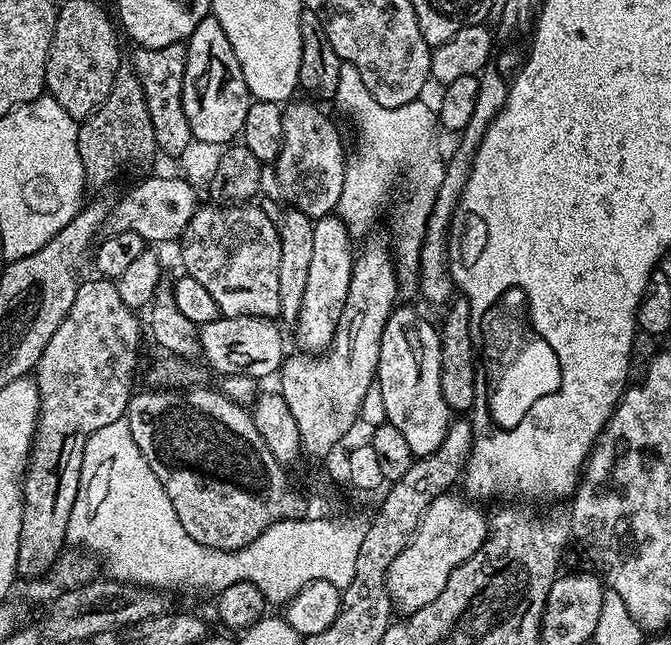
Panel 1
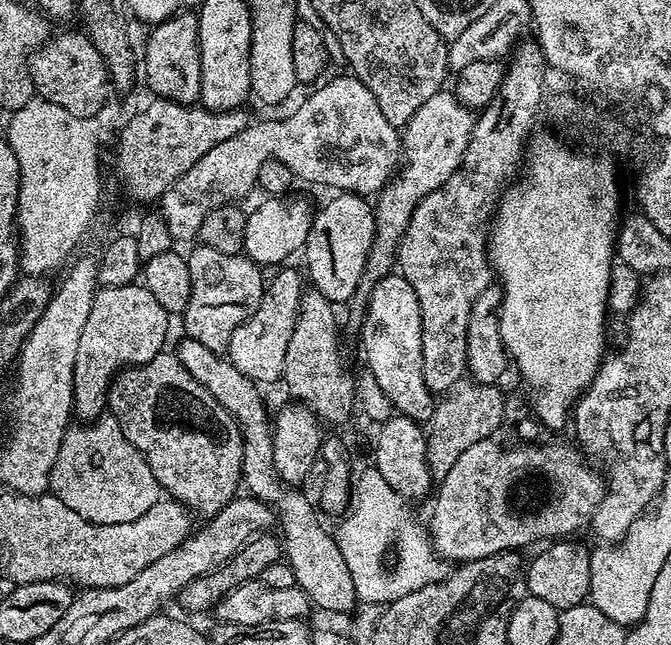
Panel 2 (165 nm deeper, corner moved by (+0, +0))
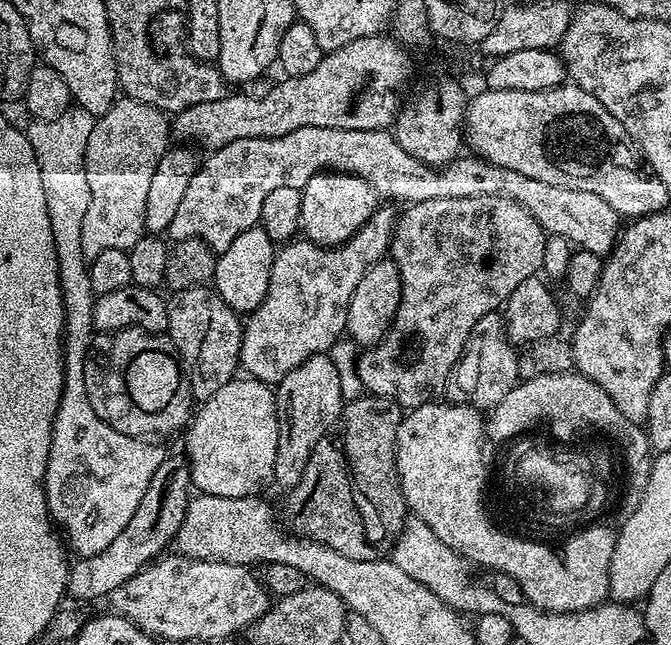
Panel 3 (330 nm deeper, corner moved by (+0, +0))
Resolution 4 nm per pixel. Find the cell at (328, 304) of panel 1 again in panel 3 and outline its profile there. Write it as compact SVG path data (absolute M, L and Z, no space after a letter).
M319 172L300 192L302 210L300 227L303 235L323 248L335 248L345 244L376 212L378 197L371 184L351 172Z

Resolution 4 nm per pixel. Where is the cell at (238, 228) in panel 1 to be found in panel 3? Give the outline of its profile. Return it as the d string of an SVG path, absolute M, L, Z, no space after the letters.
M203 286L177 291L168 304L167 339L176 348L183 367L192 371L187 377L192 399L203 402L234 380L240 362L242 320L222 299L215 287Z

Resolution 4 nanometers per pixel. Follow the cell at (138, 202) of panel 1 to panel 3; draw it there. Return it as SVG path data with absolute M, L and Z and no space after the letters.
M306 126L302 130L294 130L285 136L278 138L242 138L230 142L226 146L215 149L209 160L205 159L200 168L190 178L190 186L186 195L178 205L178 214L174 214L174 222L170 222L167 235L173 241L188 238L201 239L215 250L223 253L243 231L257 227L262 214L262 202L266 202L269 194L274 190L291 188L302 190L310 178L314 178L319 172L351 172L353 176L362 178L367 184L371 184L377 197L388 200L397 200L400 206L409 204L427 204L439 202L450 198L474 198L475 196L497 196L518 202L532 215L534 222L542 226L542 230L549 237L561 236L569 240L577 249L584 249L598 257L604 258L611 253L620 239L622 231L622 218L598 194L590 194L590 190L566 190L562 186L549 186L547 182L538 182L538 178L526 178L518 170L503 168L497 164L490 164L481 160L475 154L461 154L445 164L442 168L433 168L430 164L424 164L418 158L406 154L402 146L398 146L395 135L391 131L381 130L342 130L341 128L319 128L318 126Z

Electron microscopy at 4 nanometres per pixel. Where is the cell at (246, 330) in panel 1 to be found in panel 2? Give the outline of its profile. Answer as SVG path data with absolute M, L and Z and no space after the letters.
M281 267L281 272L273 280L271 277L256 311L234 330L228 343L226 359L242 374L261 385L272 384L283 377L286 345L290 343L290 334L294 334L294 322L300 309L300 276L294 269L286 267Z

